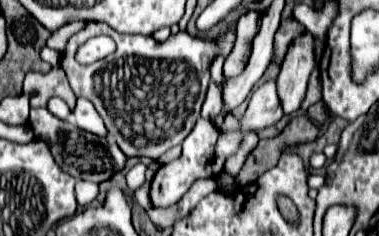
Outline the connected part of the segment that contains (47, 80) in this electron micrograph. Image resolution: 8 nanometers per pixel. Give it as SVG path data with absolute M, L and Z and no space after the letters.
M52 68L48 74L40 74L40 72L28 72L24 78L24 94L30 96L30 106L46 106L48 100L52 96L58 96L68 106L74 106L74 92L68 84L68 78L64 76L62 68Z

